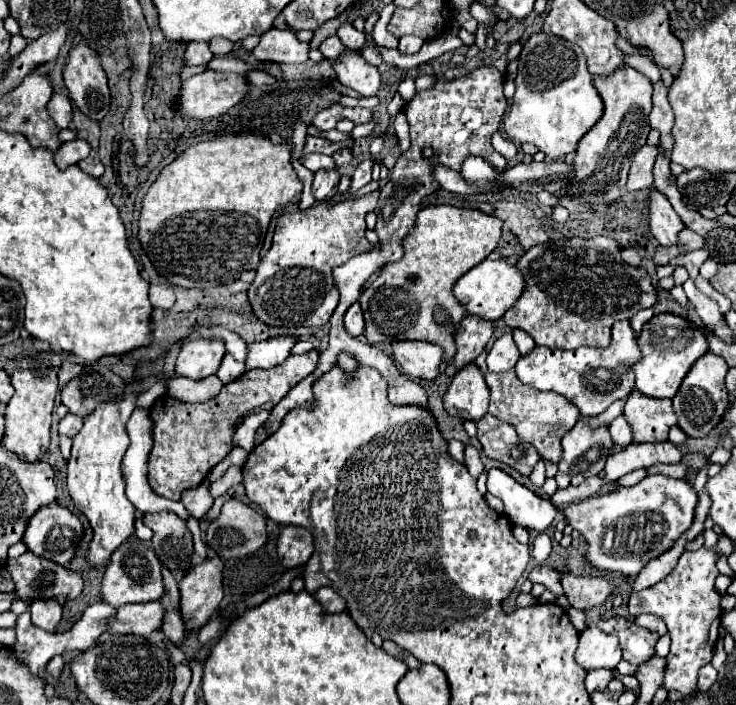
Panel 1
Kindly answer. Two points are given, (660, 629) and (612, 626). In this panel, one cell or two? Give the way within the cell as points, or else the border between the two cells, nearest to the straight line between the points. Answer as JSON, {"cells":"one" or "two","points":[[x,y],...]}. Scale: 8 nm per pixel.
{"cells":"two","points":[[634,621],[639,627],[644,627],[645,629],[648,629],[649,631],[652,631],[653,633],[656,633],[660,636]]}

